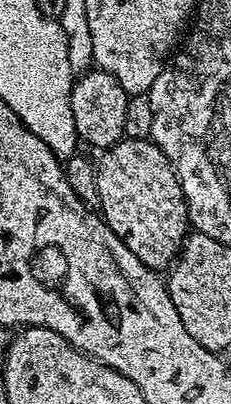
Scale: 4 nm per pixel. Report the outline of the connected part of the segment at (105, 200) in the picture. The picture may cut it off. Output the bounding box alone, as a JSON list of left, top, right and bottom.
[96,137,188,271]

